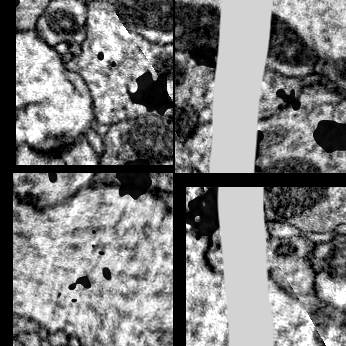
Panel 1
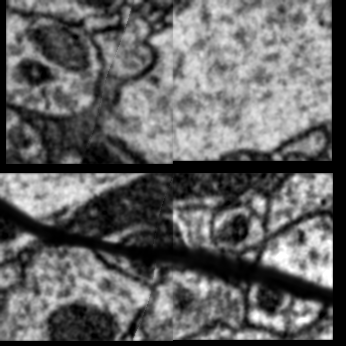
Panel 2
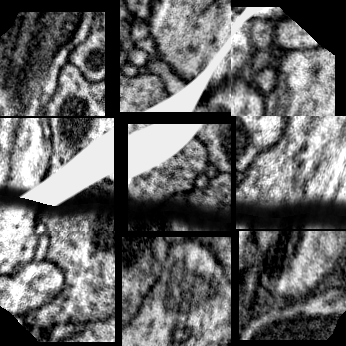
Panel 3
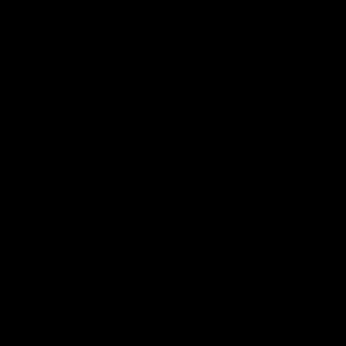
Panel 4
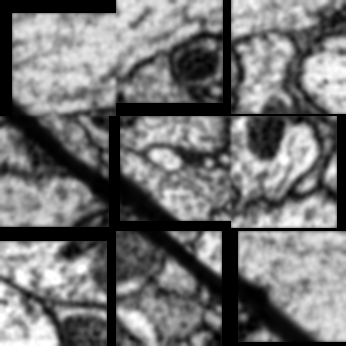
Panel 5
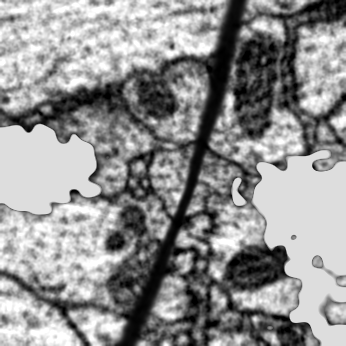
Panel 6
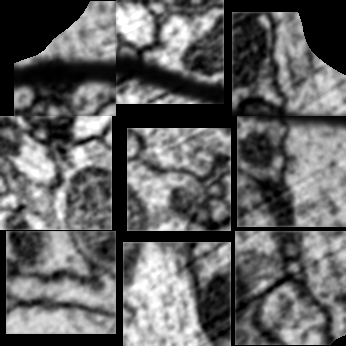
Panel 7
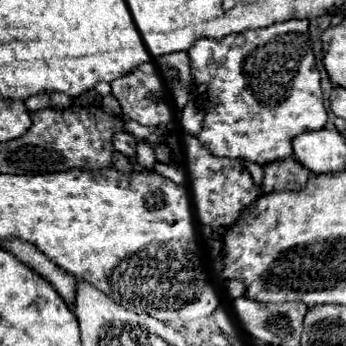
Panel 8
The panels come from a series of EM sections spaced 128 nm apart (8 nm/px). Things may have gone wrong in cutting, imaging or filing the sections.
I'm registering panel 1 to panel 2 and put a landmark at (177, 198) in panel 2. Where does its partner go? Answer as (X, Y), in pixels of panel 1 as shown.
(153, 35)

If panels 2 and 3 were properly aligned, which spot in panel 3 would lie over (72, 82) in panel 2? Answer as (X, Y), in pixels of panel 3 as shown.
(202, 318)

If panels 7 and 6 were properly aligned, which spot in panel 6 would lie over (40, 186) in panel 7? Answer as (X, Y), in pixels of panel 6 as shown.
(164, 315)

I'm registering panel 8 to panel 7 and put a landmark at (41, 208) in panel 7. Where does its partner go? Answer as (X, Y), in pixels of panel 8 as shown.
(178, 327)

